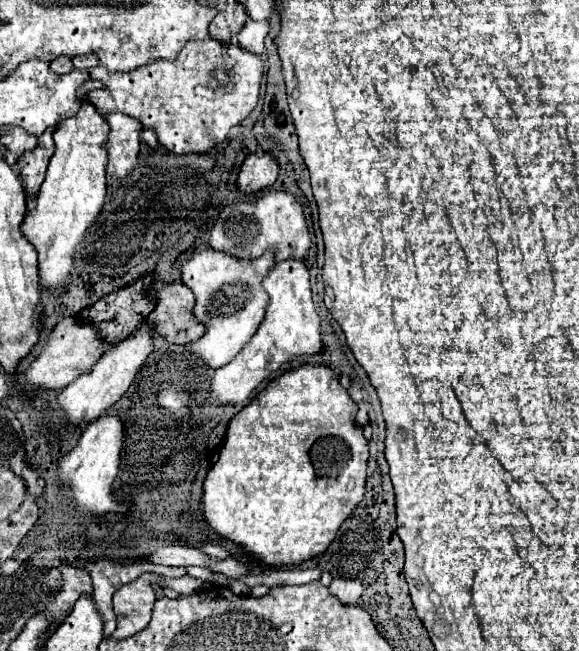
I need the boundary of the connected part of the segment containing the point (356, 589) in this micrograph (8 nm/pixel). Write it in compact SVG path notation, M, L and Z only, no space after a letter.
M334 579L330 583L330 593L342 603L342 605L356 605L362 595L362 583L360 581L348 581L348 579Z

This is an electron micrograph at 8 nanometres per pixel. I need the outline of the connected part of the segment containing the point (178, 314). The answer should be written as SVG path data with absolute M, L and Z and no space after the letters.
M170 283L158 291L148 289L148 297L156 301L156 307L144 321L166 341L180 345L204 333L204 325L192 317L194 297L186 285Z

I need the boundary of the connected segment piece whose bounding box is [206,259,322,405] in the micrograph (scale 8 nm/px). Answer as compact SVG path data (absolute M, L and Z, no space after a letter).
M296 259L280 261L264 277L262 287L270 297L264 319L254 337L242 347L242 351L228 365L216 369L210 381L210 389L206 391L206 399L212 403L242 403L268 375L276 373L284 363L290 363L300 355L314 355L322 347L320 317L312 301L310 275L306 265Z

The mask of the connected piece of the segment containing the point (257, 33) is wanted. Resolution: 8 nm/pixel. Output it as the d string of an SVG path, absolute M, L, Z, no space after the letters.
M248 19L246 25L242 27L242 31L238 33L238 41L240 47L244 47L246 51L254 53L254 55L262 55L264 53L264 37L268 35L268 21L252 21Z

